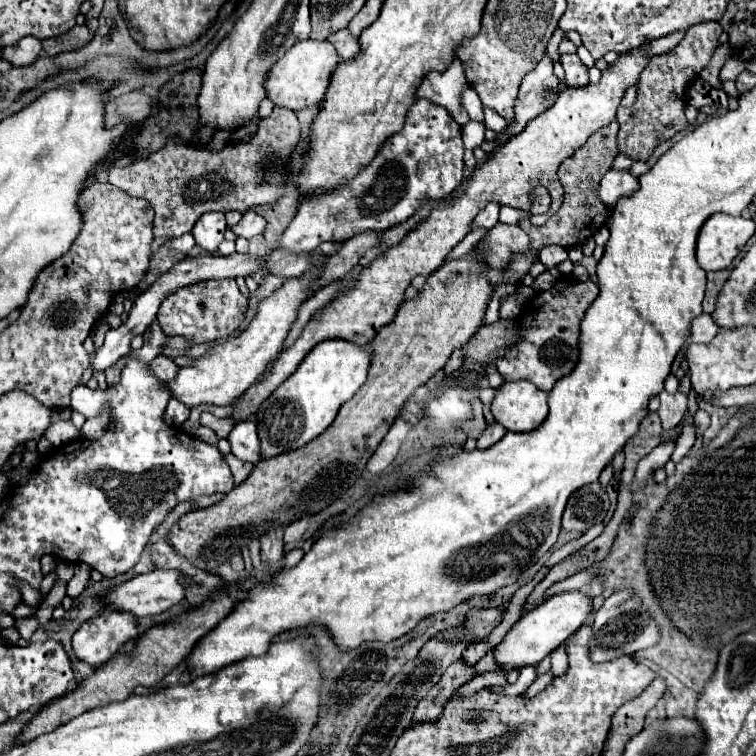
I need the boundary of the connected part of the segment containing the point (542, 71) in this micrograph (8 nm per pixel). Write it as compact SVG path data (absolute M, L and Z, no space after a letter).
M545 54L537 66L521 82L515 102L515 122L507 126L507 138L521 132L521 128L535 116L539 116L557 98L559 80L553 74L553 60Z

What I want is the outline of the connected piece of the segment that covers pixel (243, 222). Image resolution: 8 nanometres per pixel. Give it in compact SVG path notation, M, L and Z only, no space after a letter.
M249 210L243 214L243 218L239 220L239 224L233 226L233 232L237 236L243 236L243 238L253 238L253 236L259 236L265 232L265 218L259 216L255 210Z

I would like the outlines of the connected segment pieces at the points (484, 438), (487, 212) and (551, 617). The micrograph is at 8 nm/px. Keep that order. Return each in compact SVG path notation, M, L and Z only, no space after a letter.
M491 424L487 426L487 430L481 434L481 438L477 440L477 448L479 450L487 450L491 448L495 442L499 442L503 436L507 434L507 430L501 424Z
M489 202L475 218L473 226L483 226L483 228L493 228L497 224L497 218L499 218L499 204L497 202Z
M583 590L561 592L547 598L543 604L525 612L519 622L507 632L501 644L495 646L495 660L501 668L523 668L529 664L539 664L547 654L551 654L557 646L561 646L571 634L575 634L593 612L593 598Z

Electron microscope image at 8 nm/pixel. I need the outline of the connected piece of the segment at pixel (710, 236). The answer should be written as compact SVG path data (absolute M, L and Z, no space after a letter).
M713 214L697 238L697 262L709 270L725 270L733 264L749 238L755 234L755 222L741 216Z

